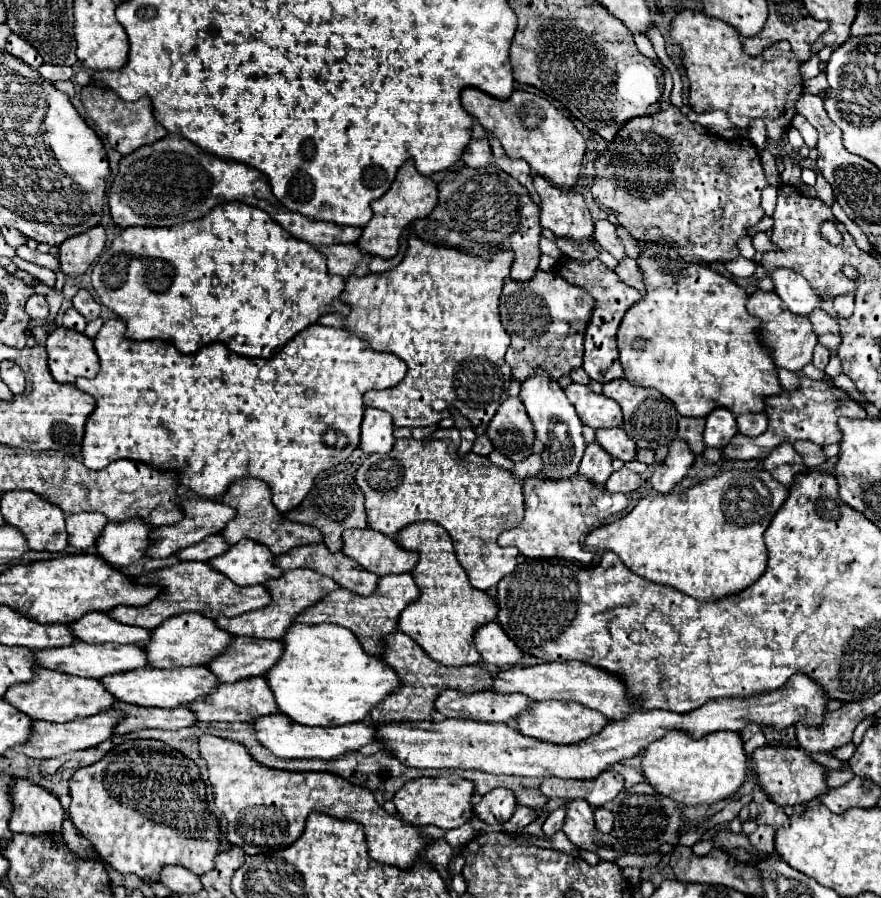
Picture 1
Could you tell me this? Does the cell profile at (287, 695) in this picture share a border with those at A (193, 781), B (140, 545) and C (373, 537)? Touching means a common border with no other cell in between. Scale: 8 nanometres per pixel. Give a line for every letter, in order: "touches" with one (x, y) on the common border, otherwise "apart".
A: apart
B: apart
C: apart

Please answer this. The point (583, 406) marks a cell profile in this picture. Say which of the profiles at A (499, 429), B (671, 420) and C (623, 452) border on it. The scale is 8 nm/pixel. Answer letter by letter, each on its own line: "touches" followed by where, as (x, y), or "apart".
A: apart
B: touches (617, 403)
C: touches (608, 428)

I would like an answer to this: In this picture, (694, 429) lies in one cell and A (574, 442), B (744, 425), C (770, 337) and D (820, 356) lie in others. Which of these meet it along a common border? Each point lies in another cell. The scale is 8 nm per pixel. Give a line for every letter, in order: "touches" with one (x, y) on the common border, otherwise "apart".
A: apart
B: apart
C: apart
D: apart

